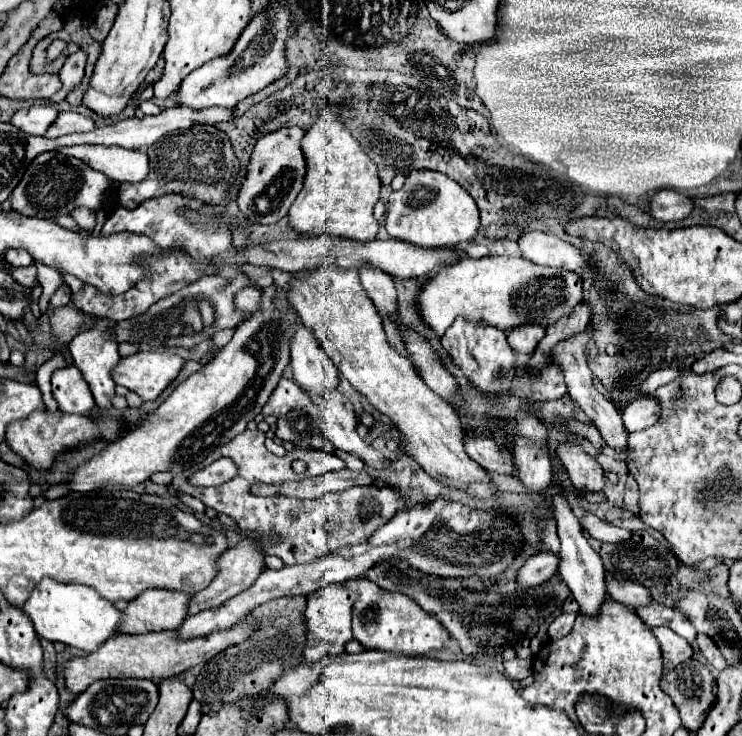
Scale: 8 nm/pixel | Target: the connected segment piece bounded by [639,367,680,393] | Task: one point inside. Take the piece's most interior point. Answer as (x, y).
(657, 378)

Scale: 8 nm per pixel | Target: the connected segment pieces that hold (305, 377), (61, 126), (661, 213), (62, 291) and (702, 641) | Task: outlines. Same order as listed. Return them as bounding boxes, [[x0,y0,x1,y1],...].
[[290,322,338,394],[48,112,96,138],[650,190,692,222],[50,283,71,308],[696,634,726,672]]

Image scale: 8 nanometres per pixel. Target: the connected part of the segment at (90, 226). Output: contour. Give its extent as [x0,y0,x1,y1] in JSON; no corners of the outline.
[72,208,96,232]

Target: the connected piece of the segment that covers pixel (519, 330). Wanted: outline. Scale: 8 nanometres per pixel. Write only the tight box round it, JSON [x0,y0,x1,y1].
[508,324,546,354]

